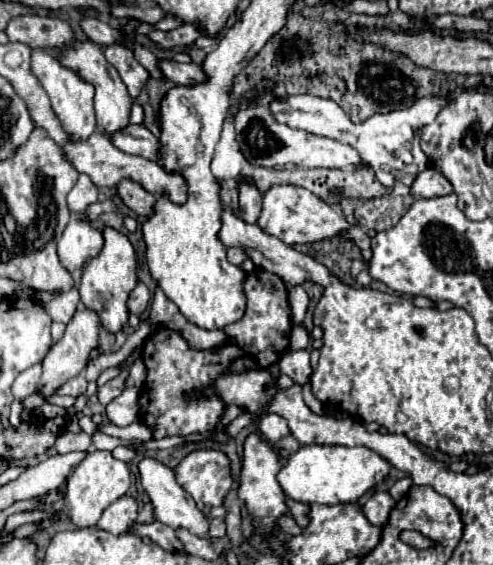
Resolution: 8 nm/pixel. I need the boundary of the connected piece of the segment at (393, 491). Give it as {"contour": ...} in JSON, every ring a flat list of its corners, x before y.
{"contour":[[403,478,403,480,397,480,392,488,389,490,389,494,393,500,399,501,407,494,411,488,411,478]]}

